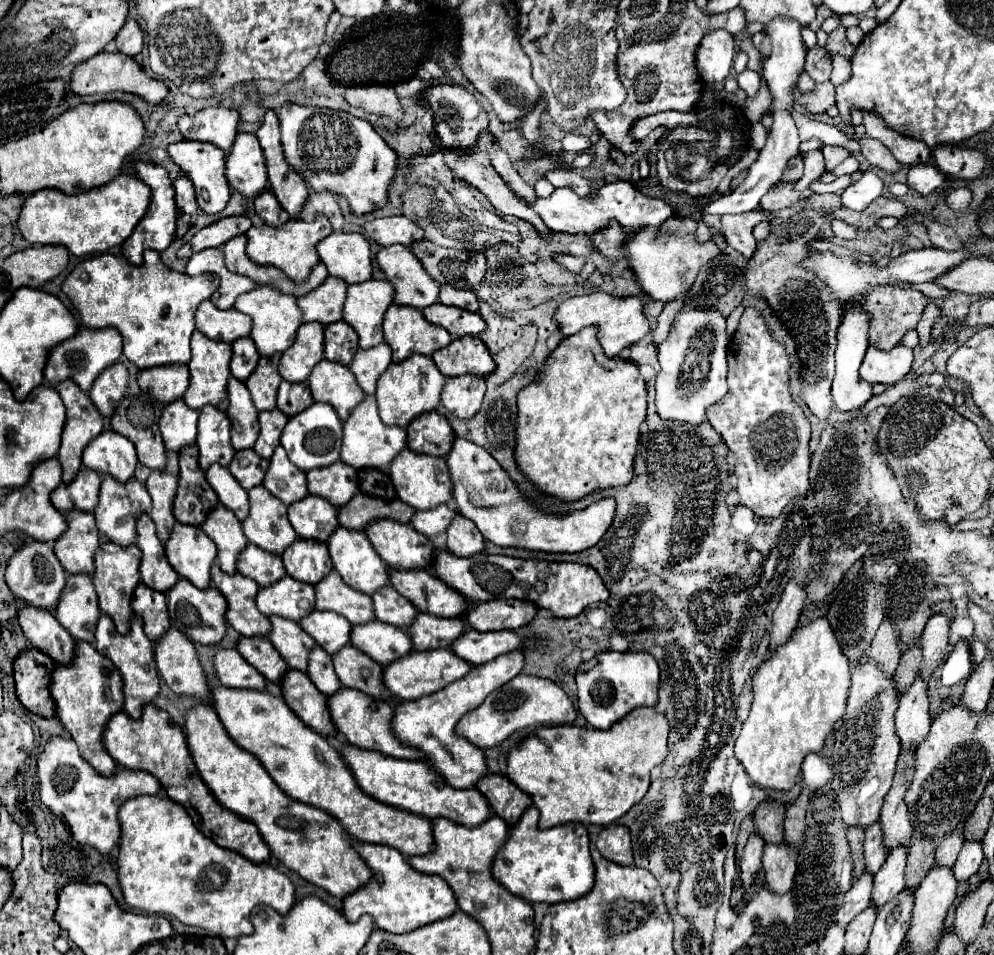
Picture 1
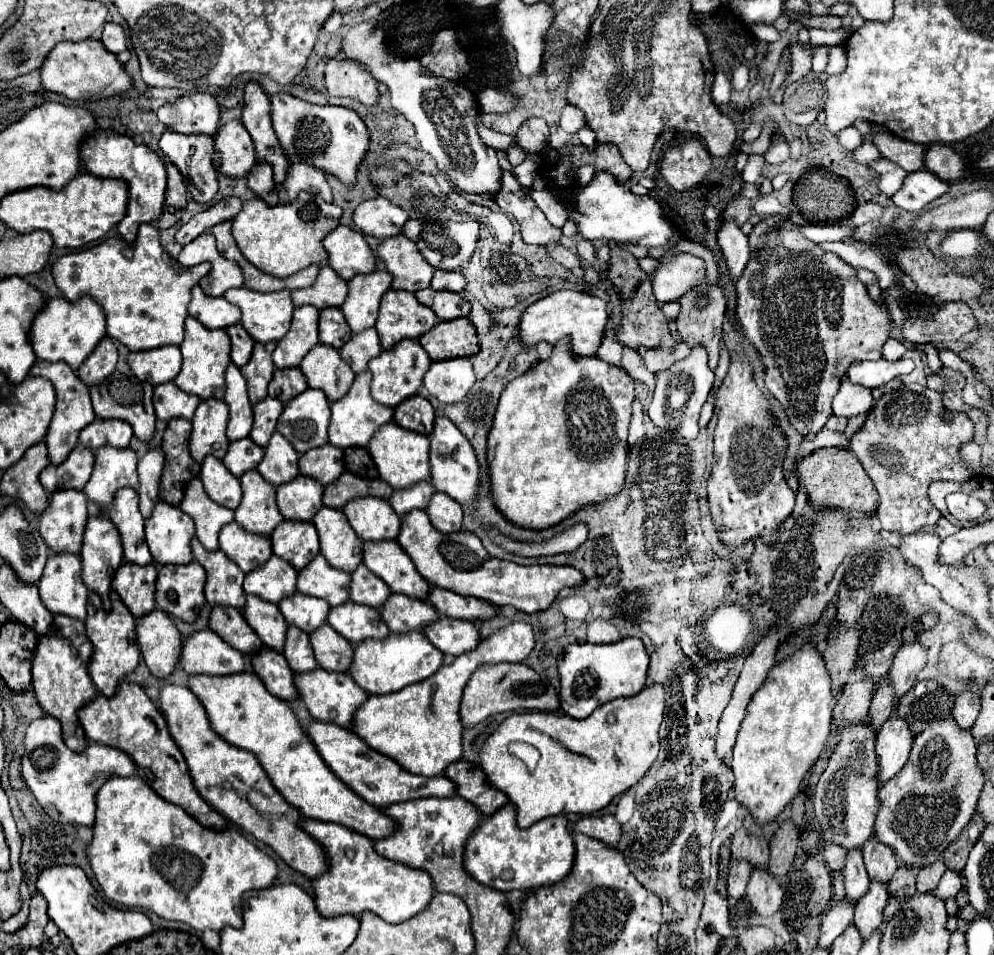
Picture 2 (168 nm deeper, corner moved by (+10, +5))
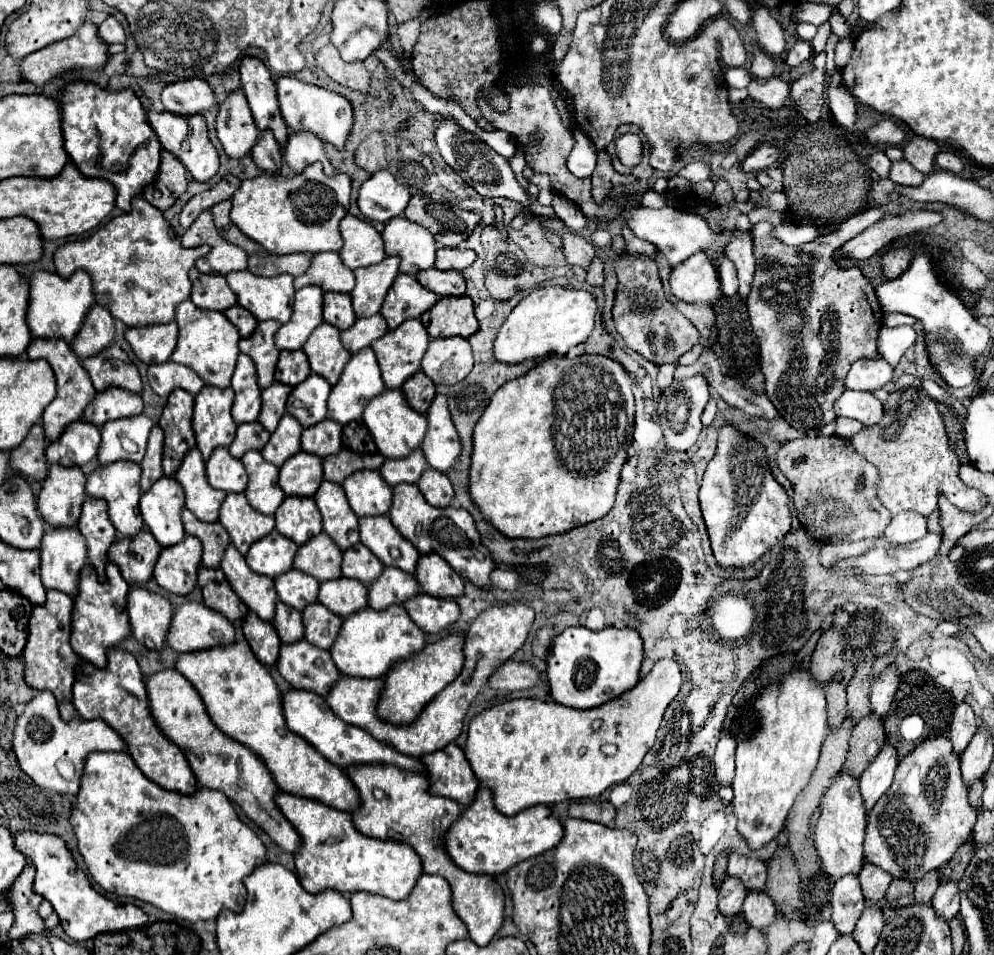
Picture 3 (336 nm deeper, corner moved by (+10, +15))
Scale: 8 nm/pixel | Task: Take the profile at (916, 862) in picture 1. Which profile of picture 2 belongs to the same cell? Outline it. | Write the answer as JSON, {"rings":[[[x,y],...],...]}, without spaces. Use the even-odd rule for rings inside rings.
{"rings":[[[898,867],[892,881],[888,883],[888,895],[902,901],[916,895],[916,871],[912,867]]]}

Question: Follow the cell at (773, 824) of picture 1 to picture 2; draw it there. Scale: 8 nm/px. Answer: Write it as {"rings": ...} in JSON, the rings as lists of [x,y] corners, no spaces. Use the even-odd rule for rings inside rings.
{"rings":[[[738,831],[730,845],[732,859],[748,861],[754,869],[766,869],[768,865],[768,841],[758,837],[748,837],[746,831]]]}

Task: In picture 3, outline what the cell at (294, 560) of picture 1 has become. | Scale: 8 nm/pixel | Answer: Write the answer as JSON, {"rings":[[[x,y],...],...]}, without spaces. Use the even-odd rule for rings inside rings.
{"rings":[[[286,497],[274,519],[276,531],[296,545],[304,545],[322,531],[322,517],[312,497]]]}

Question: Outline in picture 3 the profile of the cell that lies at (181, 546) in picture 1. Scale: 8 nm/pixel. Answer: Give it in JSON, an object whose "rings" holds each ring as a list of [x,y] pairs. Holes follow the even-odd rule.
{"rings":[[[162,477],[140,497],[140,513],[162,547],[178,545],[184,537],[180,513],[184,509],[184,493],[176,479]]]}

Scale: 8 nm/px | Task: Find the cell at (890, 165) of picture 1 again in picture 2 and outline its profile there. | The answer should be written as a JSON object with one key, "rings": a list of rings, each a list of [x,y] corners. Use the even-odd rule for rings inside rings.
{"rings":[[[888,159],[874,161],[868,167],[878,173],[878,187],[880,187],[880,191],[890,195],[890,197],[902,187],[902,183],[904,183],[904,179],[908,175],[902,167],[898,167],[896,163],[892,163]]]}

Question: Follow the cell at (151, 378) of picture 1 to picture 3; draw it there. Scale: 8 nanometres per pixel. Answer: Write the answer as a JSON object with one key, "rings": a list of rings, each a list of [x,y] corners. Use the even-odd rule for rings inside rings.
{"rings":[[[156,325],[154,329],[126,329],[126,341],[136,357],[146,365],[158,365],[170,361],[176,341],[176,325]]]}

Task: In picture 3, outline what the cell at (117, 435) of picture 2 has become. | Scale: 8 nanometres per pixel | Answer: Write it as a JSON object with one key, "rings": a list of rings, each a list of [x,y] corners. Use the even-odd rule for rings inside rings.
{"rings":[[[110,387],[104,393],[98,393],[94,397],[94,401],[86,407],[82,419],[96,427],[102,427],[108,421],[136,417],[140,413],[142,413],[142,397],[140,395]]]}

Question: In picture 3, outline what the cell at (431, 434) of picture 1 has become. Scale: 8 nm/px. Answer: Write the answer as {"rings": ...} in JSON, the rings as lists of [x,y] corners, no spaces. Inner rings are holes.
{"rings":[[[418,371],[416,375],[412,375],[412,377],[402,385],[402,393],[404,393],[408,405],[410,405],[414,411],[426,415],[426,411],[428,411],[432,399],[434,399],[434,383],[432,383],[422,371]]]}

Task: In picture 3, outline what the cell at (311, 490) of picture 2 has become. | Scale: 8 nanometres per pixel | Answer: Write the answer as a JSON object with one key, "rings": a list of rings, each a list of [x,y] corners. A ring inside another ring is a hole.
{"rings":[[[300,451],[294,459],[286,461],[280,467],[278,485],[282,487],[284,495],[296,497],[312,497],[322,483],[322,459],[310,453]]]}

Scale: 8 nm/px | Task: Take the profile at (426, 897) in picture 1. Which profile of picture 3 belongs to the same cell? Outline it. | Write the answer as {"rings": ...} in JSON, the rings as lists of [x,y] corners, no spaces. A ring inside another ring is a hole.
{"rings":[[[282,791],[276,795],[276,803],[302,837],[302,845],[294,859],[298,879],[308,893],[318,895],[322,891],[334,889],[338,893],[352,895],[366,891],[392,901],[402,901],[414,891],[418,877],[424,873],[422,861],[414,849],[410,849],[406,843],[368,839],[354,827],[352,815],[346,811],[326,807],[318,801],[290,797]]]}

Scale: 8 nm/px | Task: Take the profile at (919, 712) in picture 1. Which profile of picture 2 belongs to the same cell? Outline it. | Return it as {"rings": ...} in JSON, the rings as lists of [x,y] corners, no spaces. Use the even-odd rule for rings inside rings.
{"rings":[[[892,713],[892,717],[882,725],[876,737],[876,757],[878,757],[876,781],[880,785],[884,785],[904,767],[912,741],[914,737],[910,733],[908,723]]]}

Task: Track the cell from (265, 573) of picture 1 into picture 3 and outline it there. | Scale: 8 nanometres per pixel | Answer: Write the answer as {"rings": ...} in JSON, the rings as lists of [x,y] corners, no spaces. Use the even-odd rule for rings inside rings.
{"rings":[[[230,493],[220,509],[220,523],[230,535],[232,545],[246,555],[250,545],[260,537],[266,537],[274,529],[274,517],[254,513],[250,509],[244,493]]]}

